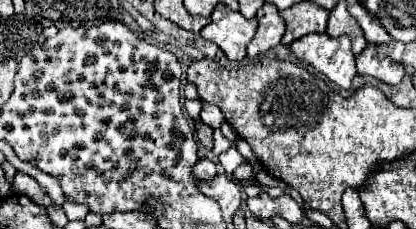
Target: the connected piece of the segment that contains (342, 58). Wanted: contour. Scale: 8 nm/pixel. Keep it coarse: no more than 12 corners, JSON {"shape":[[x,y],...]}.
{"shape":[[326,32],[290,50],[348,90],[356,76],[350,38]]}

